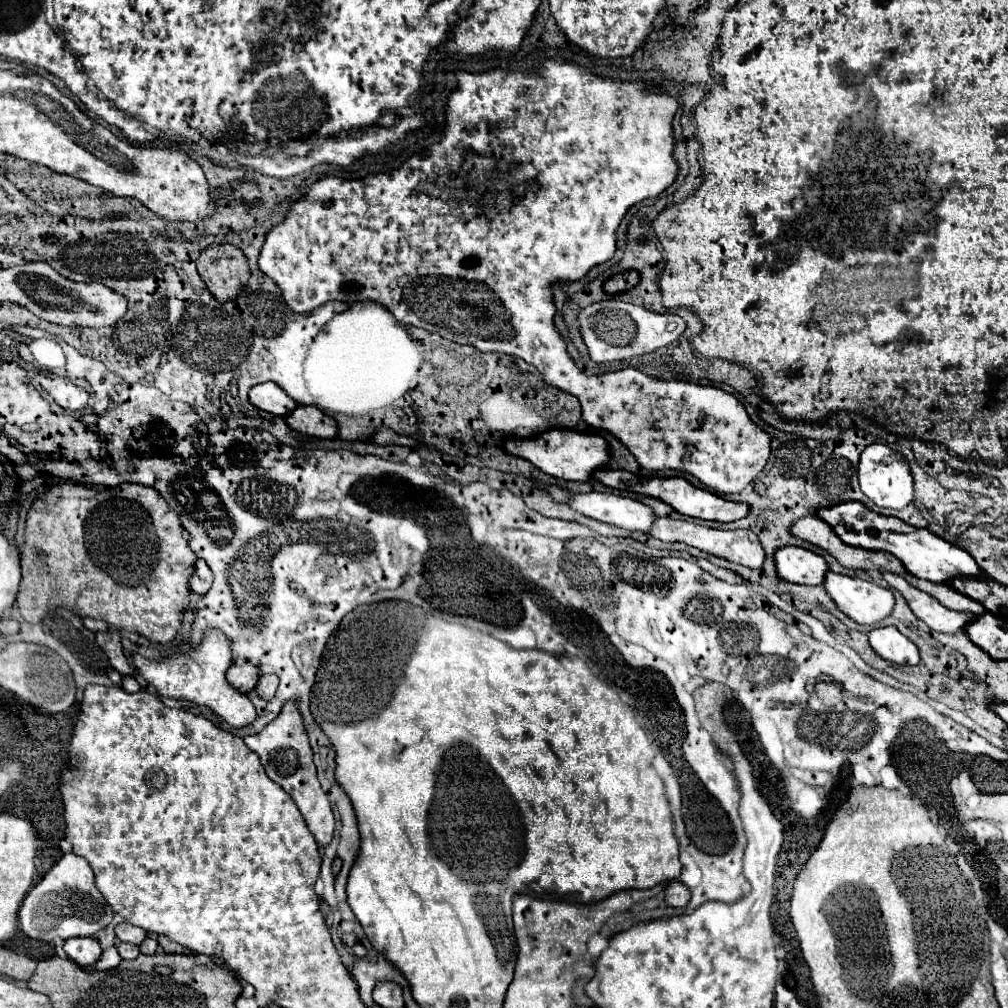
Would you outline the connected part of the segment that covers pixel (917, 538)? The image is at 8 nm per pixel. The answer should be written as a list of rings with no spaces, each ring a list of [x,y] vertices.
[[[847,501],[829,509],[817,509],[817,517],[825,521],[837,533],[837,537],[841,537],[843,543],[869,551],[887,551],[895,555],[905,565],[905,569],[919,579],[927,579],[933,583],[947,583],[955,577],[985,575],[979,569],[979,565],[973,561],[973,557],[967,551],[959,549],[957,545],[943,541],[941,537],[929,533],[927,529],[911,527],[897,517],[877,515],[875,511],[867,509],[863,503]]]

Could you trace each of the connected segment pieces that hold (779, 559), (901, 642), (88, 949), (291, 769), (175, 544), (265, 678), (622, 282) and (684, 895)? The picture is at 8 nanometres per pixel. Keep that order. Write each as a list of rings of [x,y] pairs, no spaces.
[[[781,547],[775,551],[775,571],[789,583],[821,585],[827,573],[827,563],[821,555],[803,547]]]
[[[895,627],[871,629],[867,635],[869,635],[869,645],[879,657],[897,665],[919,663],[919,649],[909,639],[905,639]]]
[[[71,937],[63,945],[69,959],[77,961],[77,965],[93,965],[101,957],[101,945],[95,937]]]
[[[297,697],[289,699],[283,705],[283,711],[279,713],[279,717],[273,723],[269,723],[261,733],[245,737],[243,741],[251,751],[255,751],[259,755],[269,779],[273,779],[277,785],[281,785],[285,789],[285,793],[291,795],[291,799],[299,807],[311,835],[315,837],[317,845],[327,847],[333,839],[335,819],[333,819],[329,799],[321,791],[321,785],[319,785],[319,779],[317,779],[309,737],[307,737],[303,717],[301,717],[301,711],[299,711],[299,699]]]
[[[75,483],[53,485],[27,513],[27,529],[21,549],[21,589],[17,605],[25,621],[41,623],[53,607],[67,607],[81,617],[97,617],[119,631],[137,631],[155,643],[171,643],[181,629],[181,615],[189,603],[189,575],[195,555],[183,539],[183,527],[175,511],[153,489],[123,483],[113,489],[89,489]]]
[[[261,675],[255,691],[257,691],[257,695],[259,695],[261,699],[269,701],[269,699],[273,699],[273,695],[275,695],[275,691],[277,691],[277,685],[279,685],[279,679],[277,679],[275,675]]]
[[[625,271],[625,273],[613,275],[609,281],[605,281],[603,289],[605,289],[605,293],[609,293],[609,295],[623,293],[623,291],[633,289],[633,287],[639,283],[639,279],[641,279],[641,277],[639,277],[637,271]]]
[[[671,881],[665,889],[665,903],[669,907],[685,907],[689,903],[691,891],[681,881]]]

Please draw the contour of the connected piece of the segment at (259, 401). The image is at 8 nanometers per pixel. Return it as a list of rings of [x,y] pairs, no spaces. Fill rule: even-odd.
[[[277,383],[253,385],[249,389],[249,401],[257,409],[267,411],[271,415],[279,415],[279,417],[285,417],[287,413],[291,413],[297,407],[297,403],[289,399],[289,395]]]

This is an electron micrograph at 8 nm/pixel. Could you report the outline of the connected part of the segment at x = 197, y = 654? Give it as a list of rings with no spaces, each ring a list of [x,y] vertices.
[[[209,627],[197,647],[171,655],[171,657],[165,657],[163,661],[147,659],[139,653],[133,653],[131,661],[139,669],[139,673],[145,677],[145,681],[157,689],[159,695],[209,707],[213,713],[223,717],[233,727],[251,725],[257,717],[255,707],[249,701],[249,697],[245,693],[233,689],[229,685],[229,681],[225,679],[225,673],[227,673],[229,665],[233,663],[233,653],[231,653],[231,641],[219,629]]]

